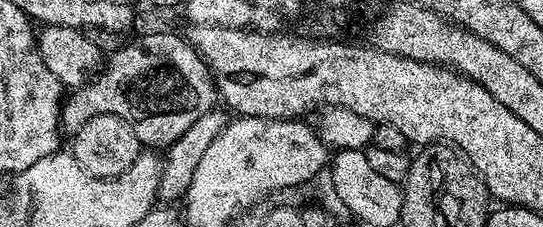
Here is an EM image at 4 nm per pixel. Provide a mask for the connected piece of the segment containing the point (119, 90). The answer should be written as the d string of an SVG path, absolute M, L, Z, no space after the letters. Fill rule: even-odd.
M148 33L114 50L112 58L109 61L107 58L106 64L95 76L69 93L72 94L63 98L60 111L60 124L65 134L76 134L85 123L94 119L94 115L118 115L118 119L130 123L134 135L138 135L144 147L173 145L193 123L209 113L218 101L216 83L212 80L208 64L200 58L200 52L188 40L176 33Z

